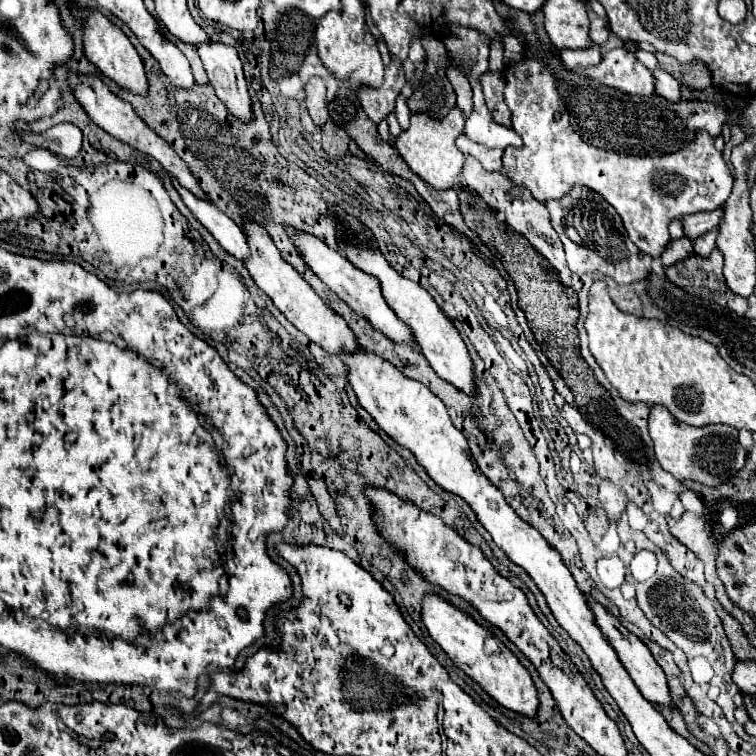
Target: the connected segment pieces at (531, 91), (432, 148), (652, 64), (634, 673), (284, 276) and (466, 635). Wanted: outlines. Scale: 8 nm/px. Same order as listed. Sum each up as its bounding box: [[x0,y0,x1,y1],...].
[[502,57,734,267],[396,107,464,189],[634,49,658,71],[586,597,676,709],[242,219,358,355],[422,595,538,717]]

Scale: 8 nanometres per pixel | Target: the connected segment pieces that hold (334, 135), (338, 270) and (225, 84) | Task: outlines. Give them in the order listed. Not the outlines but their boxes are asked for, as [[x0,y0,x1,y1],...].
[[322,121,348,157],[284,225,412,345],[196,41,254,121]]

